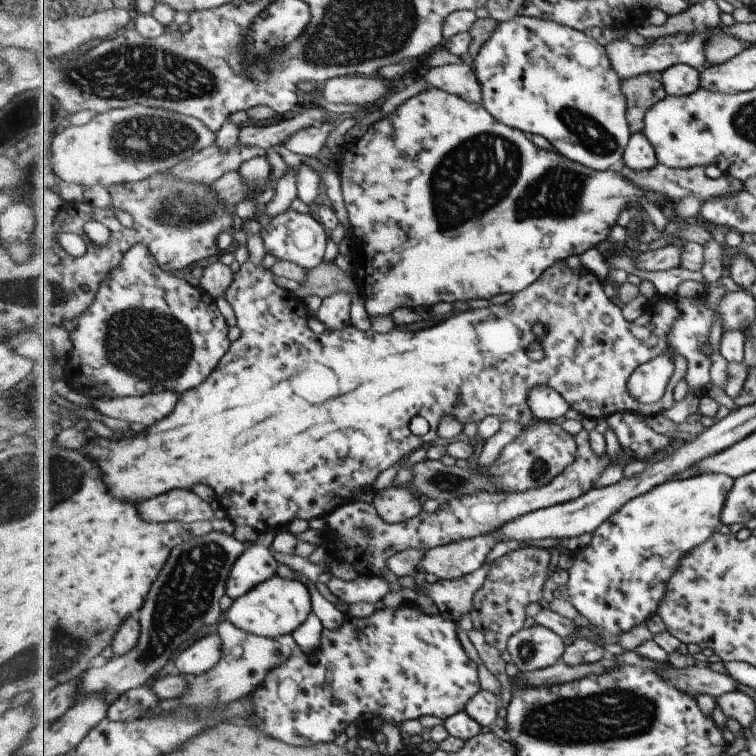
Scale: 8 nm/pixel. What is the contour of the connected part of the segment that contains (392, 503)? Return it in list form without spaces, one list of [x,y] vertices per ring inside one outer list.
[[[410,485],[393,486],[376,493],[373,504],[387,524],[405,522],[423,512],[423,504]]]

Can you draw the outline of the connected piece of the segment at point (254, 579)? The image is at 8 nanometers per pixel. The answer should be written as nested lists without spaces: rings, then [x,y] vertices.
[[[263,533],[257,538],[257,544],[245,549],[229,575],[226,594],[234,601],[251,592],[261,582],[268,581],[277,574],[279,561],[271,552],[275,533]]]

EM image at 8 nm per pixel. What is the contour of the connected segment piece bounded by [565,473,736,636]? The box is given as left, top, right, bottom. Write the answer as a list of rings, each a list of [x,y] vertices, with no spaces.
[[[723,473],[695,474],[686,479],[667,481],[624,504],[592,534],[589,547],[577,551],[565,562],[569,574],[568,594],[574,608],[589,623],[609,630],[615,636],[647,624],[658,614],[667,594],[667,584],[677,572],[681,558],[705,544],[718,530],[721,512],[735,484],[734,478]]]

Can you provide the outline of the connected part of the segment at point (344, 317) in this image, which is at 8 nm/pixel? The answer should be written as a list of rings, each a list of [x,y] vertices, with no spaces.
[[[345,292],[334,294],[332,297],[324,298],[319,309],[308,313],[308,316],[319,320],[325,330],[343,330],[352,325],[351,302],[351,296]]]

